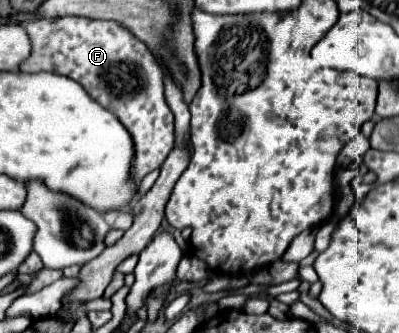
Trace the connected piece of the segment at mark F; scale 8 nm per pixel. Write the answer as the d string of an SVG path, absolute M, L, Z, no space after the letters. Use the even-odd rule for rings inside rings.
M85 17L29 21L25 29L33 41L33 51L21 69L25 73L49 71L77 81L129 129L135 143L135 177L143 179L153 169L159 169L175 145L175 117L165 101L165 73L147 45L115 21Z

